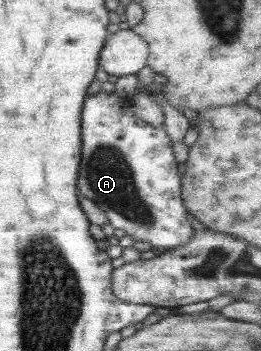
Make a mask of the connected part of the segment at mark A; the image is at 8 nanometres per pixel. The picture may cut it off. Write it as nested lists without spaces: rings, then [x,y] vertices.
[[[100,92],[87,96],[81,104],[80,162],[75,189],[92,201],[106,215],[113,229],[121,229],[134,241],[146,241],[153,252],[162,252],[187,243],[193,229],[185,216],[180,198],[181,172],[173,158],[170,139],[162,126],[143,123],[131,112],[131,100]]]

